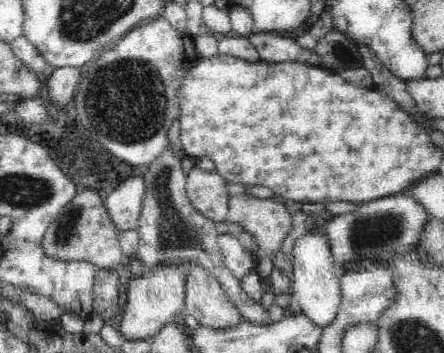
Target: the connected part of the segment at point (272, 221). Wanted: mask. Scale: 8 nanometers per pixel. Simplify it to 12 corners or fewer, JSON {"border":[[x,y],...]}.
{"border":[[229,194],[229,224],[242,225],[261,250],[255,272],[275,270],[273,254],[293,226],[273,198]]}

